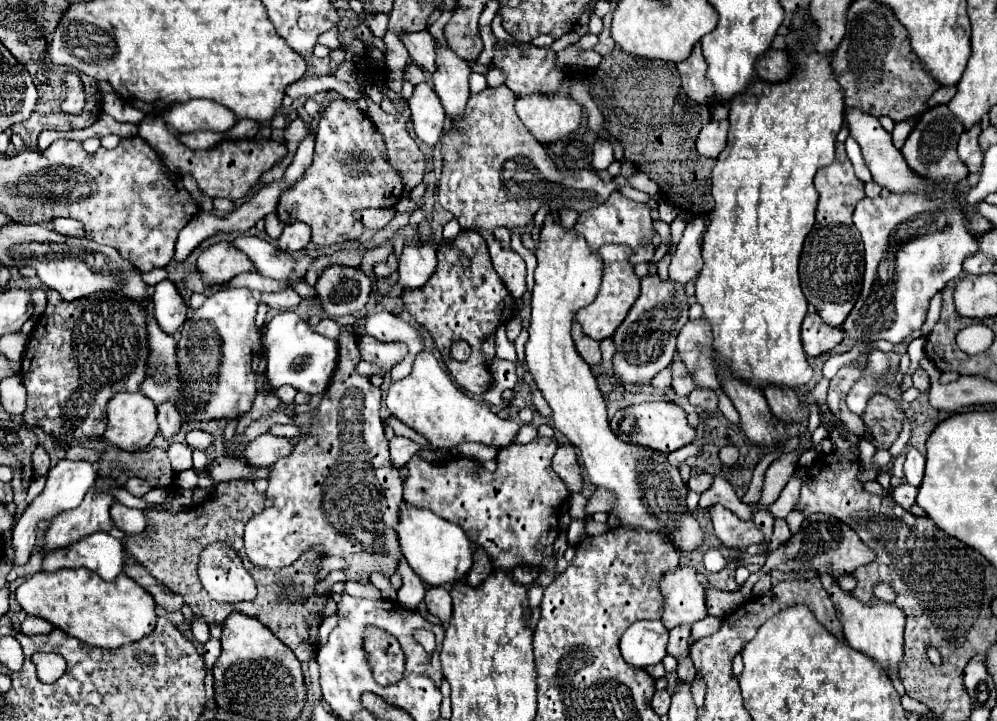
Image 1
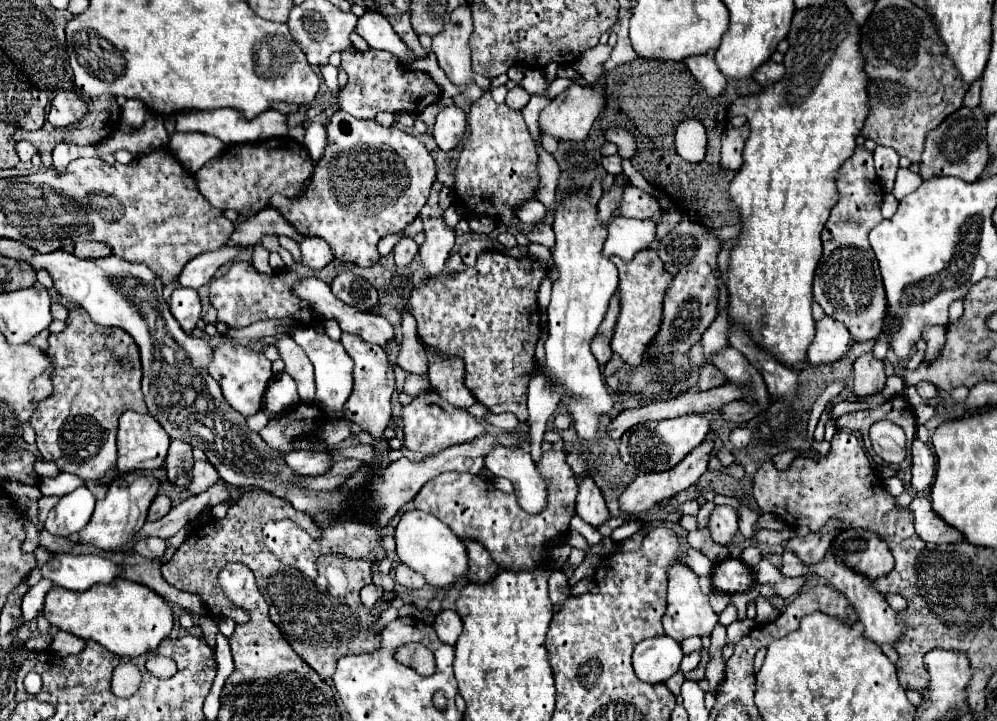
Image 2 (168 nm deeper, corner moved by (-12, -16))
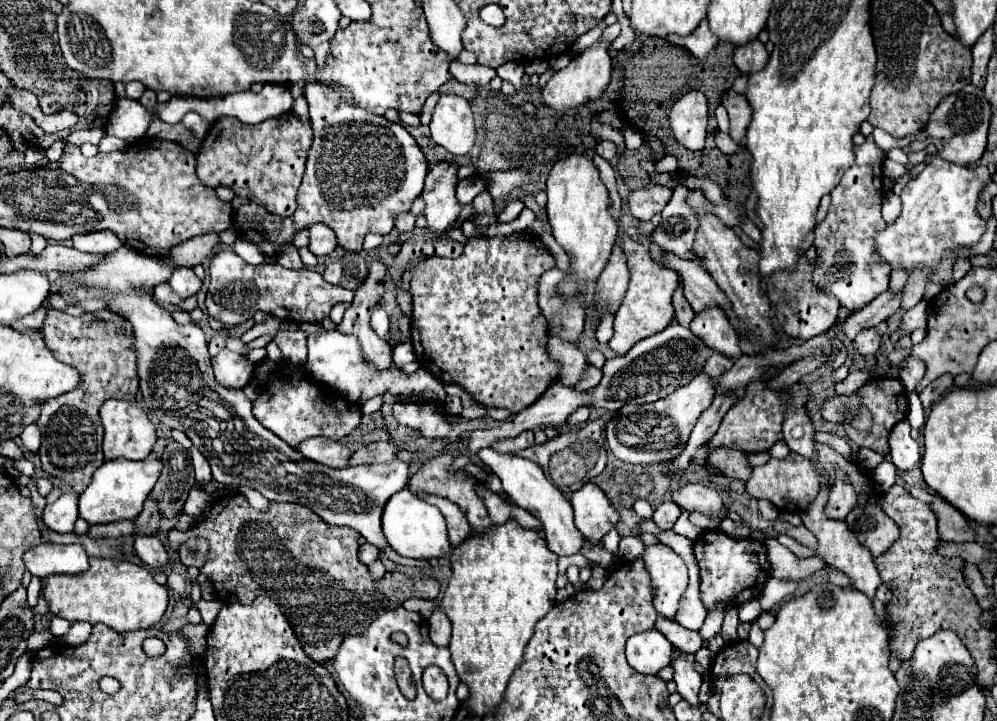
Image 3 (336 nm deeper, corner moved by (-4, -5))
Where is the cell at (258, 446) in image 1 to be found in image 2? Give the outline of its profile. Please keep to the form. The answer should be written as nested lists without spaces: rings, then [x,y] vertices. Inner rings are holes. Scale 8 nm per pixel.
[[[294,450],[284,454],[284,462],[298,476],[318,476],[332,466],[332,460],[326,452],[306,452],[306,450]]]

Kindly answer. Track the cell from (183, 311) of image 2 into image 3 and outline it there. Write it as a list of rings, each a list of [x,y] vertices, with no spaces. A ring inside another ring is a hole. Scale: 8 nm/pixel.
[[[176,267],[170,281],[172,289],[180,295],[180,297],[190,297],[190,295],[196,295],[202,287],[202,281],[196,277],[196,273],[188,267]]]

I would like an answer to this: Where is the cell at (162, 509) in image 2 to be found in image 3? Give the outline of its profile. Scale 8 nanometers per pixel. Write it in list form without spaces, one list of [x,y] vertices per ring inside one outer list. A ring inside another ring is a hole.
[[[148,499],[144,503],[142,513],[136,517],[136,535],[158,535],[160,533],[160,513],[156,509],[156,501]]]

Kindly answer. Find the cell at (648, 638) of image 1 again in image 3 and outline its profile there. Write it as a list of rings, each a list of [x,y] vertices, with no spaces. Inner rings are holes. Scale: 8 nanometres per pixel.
[[[656,629],[632,635],[626,643],[626,659],[632,669],[656,675],[672,661],[672,643]]]

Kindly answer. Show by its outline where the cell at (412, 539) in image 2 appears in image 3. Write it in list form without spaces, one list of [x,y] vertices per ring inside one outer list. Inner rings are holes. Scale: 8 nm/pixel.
[[[408,487],[394,493],[388,499],[382,511],[382,533],[388,545],[402,557],[412,557],[412,559],[444,557],[450,551],[450,541],[446,535],[446,523],[442,513],[424,499],[418,499]]]

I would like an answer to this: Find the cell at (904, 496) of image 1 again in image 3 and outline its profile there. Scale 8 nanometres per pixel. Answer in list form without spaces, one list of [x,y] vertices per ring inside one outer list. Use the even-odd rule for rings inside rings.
[[[934,497],[934,503],[930,505],[930,509],[938,517],[938,535],[944,541],[976,541],[974,529],[956,507],[942,501],[940,497]]]

